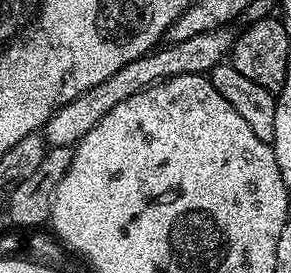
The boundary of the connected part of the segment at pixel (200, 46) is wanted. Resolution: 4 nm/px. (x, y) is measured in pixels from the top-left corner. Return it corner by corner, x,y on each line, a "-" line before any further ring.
221,26
208,32
200,32
200,36
192,36
188,40
171,41
170,46
161,45
142,58
132,60
132,64
120,68
120,72
112,72
112,76
96,84
96,88
88,88
88,92
80,92
76,100
68,100
68,104
58,109
42,127
40,133
46,139
47,147
77,146
80,139
92,128
96,128
96,124
100,124
100,120
104,120
104,116
108,116
112,108
116,108
116,104
128,100
128,96
136,96
136,92
147,90
148,87
155,86
166,78
185,74
209,75
213,66
227,61
236,37
235,31
232,31
233,29

